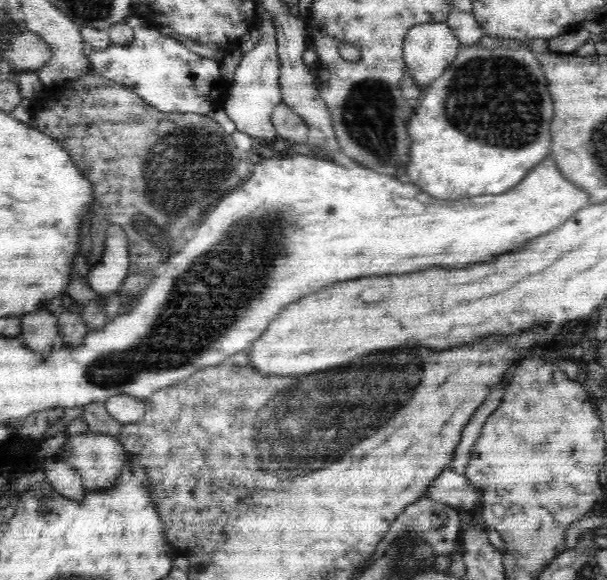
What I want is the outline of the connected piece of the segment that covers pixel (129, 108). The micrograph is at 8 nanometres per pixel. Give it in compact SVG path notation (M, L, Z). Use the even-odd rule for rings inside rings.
M85 75L77 80L69 81L64 84L65 88L61 88L57 94L53 94L51 98L47 98L37 114L33 124L39 129L42 134L53 136L59 145L65 149L65 151L71 154L71 159L75 161L75 165L79 167L81 172L85 172L85 176L89 180L93 180L93 193L95 193L95 200L93 200L93 208L91 210L90 219L90 234L93 244L93 250L91 250L91 258L93 260L101 260L105 248L105 238L107 238L107 228L111 224L117 224L123 229L129 243L129 256L130 265L128 272L149 272L149 270L155 270L161 262L167 262L167 258L171 256L171 246L173 244L179 244L177 240L181 240L182 228L187 228L189 224L195 224L195 222L201 222L205 218L205 214L209 212L209 208L213 206L218 200L221 200L229 190L237 188L243 182L242 174L233 174L235 166L245 160L244 155L240 152L233 141L232 135L227 134L223 127L219 125L214 119L211 119L208 115L195 114L192 112L161 112L157 108L151 106L145 99L135 94L133 89L127 87L127 85L119 84L111 79L101 77L99 75Z

